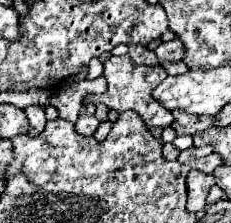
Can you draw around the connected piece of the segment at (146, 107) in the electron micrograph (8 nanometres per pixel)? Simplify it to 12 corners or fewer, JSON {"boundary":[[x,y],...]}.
{"boundary":[[127,55],[105,63],[107,91],[87,94],[123,113],[133,109],[147,127],[173,123],[151,91],[167,77],[163,67],[135,65]]}

